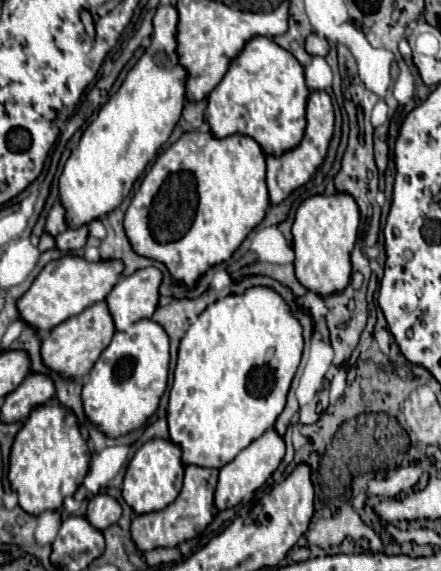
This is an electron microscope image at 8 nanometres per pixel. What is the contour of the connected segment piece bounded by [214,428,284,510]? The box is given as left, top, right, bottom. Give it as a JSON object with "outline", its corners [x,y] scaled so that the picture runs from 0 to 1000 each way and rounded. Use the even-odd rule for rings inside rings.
{"outline":[[[617,750],[617,753],[599,757],[585,771],[576,771],[562,785],[553,785],[522,813],[499,820],[499,837],[494,837],[494,851],[490,851],[490,865],[485,865],[490,893],[526,890],[540,879],[549,879],[558,869],[571,869],[571,862],[585,858],[617,834],[617,827],[630,820],[639,802],[644,802],[644,771]]]}

